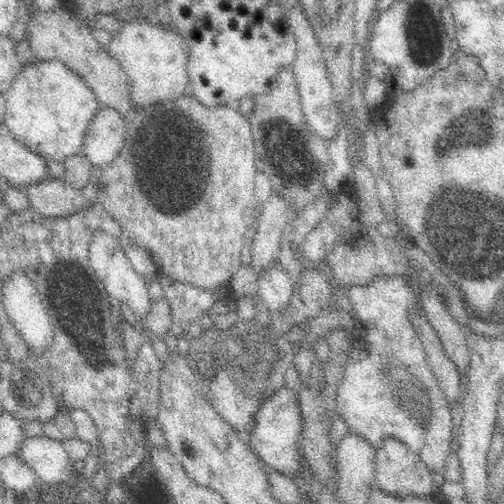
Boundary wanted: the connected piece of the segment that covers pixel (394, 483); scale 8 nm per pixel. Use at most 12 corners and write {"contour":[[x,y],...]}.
{"contour":[[398,440],[375,450],[373,487],[437,497],[433,473]]}

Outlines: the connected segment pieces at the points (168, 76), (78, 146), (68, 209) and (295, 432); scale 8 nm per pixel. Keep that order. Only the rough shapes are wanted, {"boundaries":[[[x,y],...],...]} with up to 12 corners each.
{"boundaries":[[[150,16],[108,44],[134,110],[186,90],[187,44]],[[55,59],[24,67],[3,123],[44,160],[82,152],[101,109]],[[61,179],[25,189],[41,218],[71,218],[91,204]],[[296,389],[264,399],[245,438],[270,471],[290,478],[306,467]]]}

